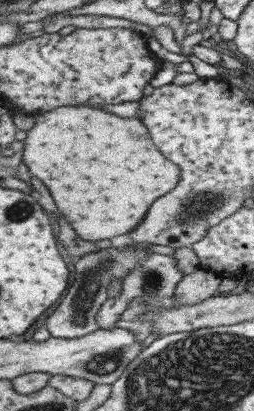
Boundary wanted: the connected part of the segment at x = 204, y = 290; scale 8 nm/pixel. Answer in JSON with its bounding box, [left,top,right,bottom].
[176,269,223,305]

